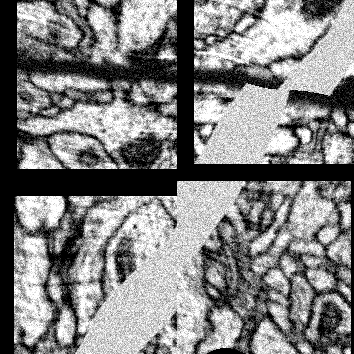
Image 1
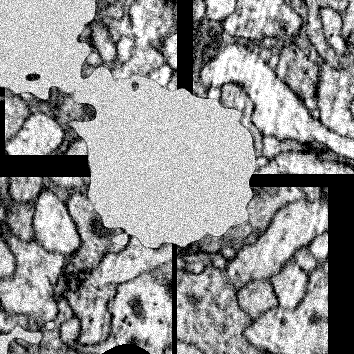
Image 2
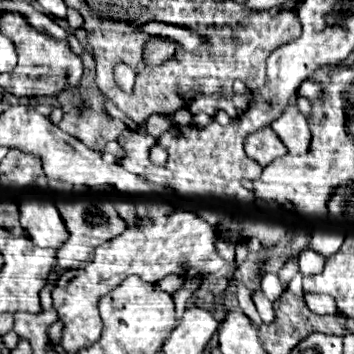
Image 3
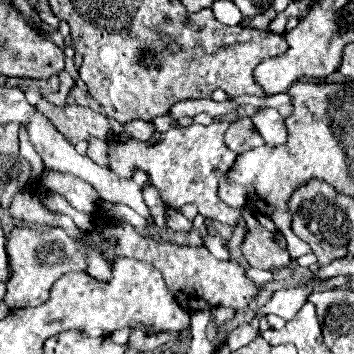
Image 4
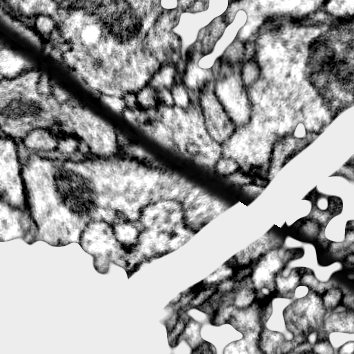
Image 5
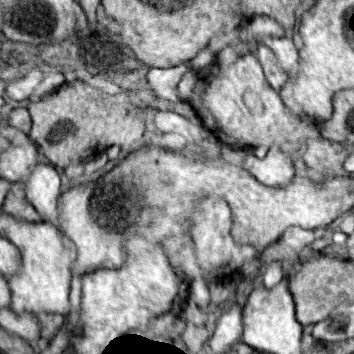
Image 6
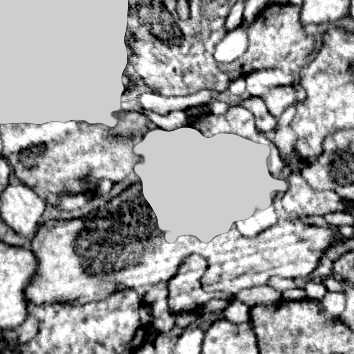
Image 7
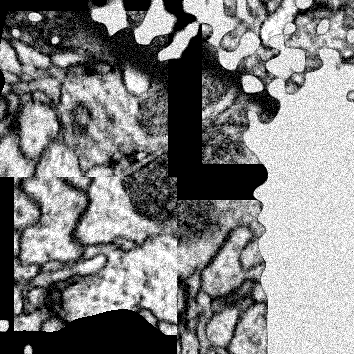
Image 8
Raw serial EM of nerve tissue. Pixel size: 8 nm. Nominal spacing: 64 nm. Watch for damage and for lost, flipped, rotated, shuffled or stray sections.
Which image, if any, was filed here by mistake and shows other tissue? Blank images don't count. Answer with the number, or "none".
none

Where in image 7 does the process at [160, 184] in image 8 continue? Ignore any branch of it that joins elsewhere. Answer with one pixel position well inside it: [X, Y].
[142, 245]

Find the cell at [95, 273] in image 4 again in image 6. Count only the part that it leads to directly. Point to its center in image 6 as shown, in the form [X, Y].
[180, 252]

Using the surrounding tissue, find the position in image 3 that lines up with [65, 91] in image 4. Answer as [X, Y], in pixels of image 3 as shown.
[85, 104]

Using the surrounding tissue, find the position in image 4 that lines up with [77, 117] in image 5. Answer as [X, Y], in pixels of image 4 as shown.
[62, 180]

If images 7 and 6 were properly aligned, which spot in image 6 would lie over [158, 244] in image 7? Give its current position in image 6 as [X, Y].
[168, 197]

